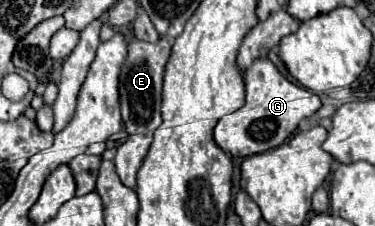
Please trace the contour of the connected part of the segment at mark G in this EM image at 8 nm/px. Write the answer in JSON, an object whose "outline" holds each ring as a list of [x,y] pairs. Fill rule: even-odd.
{"outline":[[[270,51],[268,59],[256,59],[256,63],[248,67],[244,73],[246,103],[238,111],[224,115],[214,127],[216,145],[232,157],[250,157],[282,145],[296,131],[302,119],[312,117],[322,107],[320,97],[298,85],[275,52]]]}

